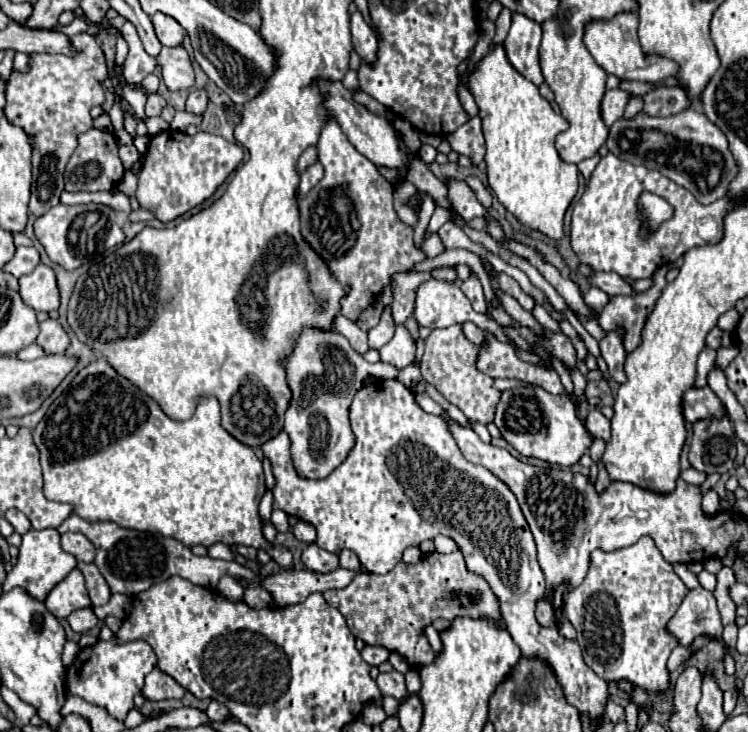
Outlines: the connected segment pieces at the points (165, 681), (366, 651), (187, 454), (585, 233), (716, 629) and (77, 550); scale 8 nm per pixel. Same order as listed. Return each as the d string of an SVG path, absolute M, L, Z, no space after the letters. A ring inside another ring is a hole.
M152 670L148 676L146 676L146 684L144 684L144 690L142 694L148 698L148 700L166 700L166 698L182 698L184 696L184 688L168 674L164 674L162 670Z
M366 645L360 654L370 666L379 666L388 660L390 651L380 646Z
M96 360L90 366L86 366L84 370L80 370L78 376L72 380L70 388L52 402L52 406L46 412L46 416L34 428L32 440L34 438L38 440L38 444L42 448L46 448L46 450L38 450L40 452L40 466L42 466L42 474L44 474L44 496L48 500L70 504L80 518L84 518L88 522L114 522L114 524L118 524L122 528L132 528L132 530L140 530L140 532L152 532L152 534L160 534L160 536L166 536L166 538L176 538L188 548L192 548L196 544L202 544L202 546L208 548L208 546L212 546L216 542L222 542L226 546L254 546L256 550L264 550L266 554L270 554L270 558L280 568L292 570L292 552L286 546L274 546L274 544L266 542L266 538L262 534L260 514L258 514L258 502L260 502L260 498L264 496L264 490L266 490L262 464L256 458L252 448L244 446L242 442L236 442L236 438L232 438L220 426L220 404L216 402L216 398L202 398L198 408L196 408L196 412L194 412L194 416L184 420L184 422L170 420L148 394L144 394L140 388L136 388L124 376L120 376L104 360Z
M606 154L596 164L594 172L590 174L586 192L574 206L572 232L570 232L572 250L576 252L580 262L590 266L592 270L616 272L618 276L630 280L650 278L660 266L674 262L692 246L720 242L724 214L728 214L728 210L732 210L728 198L720 198L708 206L702 206L688 190L664 178L658 170L648 170L646 166L634 166L630 162L616 158L614 154ZM644 190L666 198L674 206L674 216L666 220L660 226L660 230L648 236L646 240L638 236L640 220L636 214L636 198Z
M700 586L690 590L680 610L668 622L668 632L674 634L682 646L692 644L698 634L710 634L722 641L723 625L714 594L708 594L708 590Z
M66 532L62 536L62 548L72 554L78 562L94 562L96 556L96 548L92 546L92 542L88 542L88 538L84 538L84 534L80 532Z

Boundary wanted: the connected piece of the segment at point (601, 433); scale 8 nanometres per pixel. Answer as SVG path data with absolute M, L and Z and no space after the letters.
M594 408L594 410L590 410L590 414L588 414L588 418L586 418L586 428L588 428L588 432L590 432L594 438L604 438L604 440L608 440L610 420L604 418L604 414L602 414L598 408Z

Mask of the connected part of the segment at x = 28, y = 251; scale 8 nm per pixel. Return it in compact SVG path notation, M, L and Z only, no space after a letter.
M18 246L14 258L2 270L4 272L10 272L16 278L20 278L24 274L30 274L38 264L40 264L40 254L38 254L38 250L34 246L32 248Z

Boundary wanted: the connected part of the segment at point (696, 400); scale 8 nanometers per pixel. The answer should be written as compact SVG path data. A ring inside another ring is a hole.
M706 386L706 388L690 388L682 396L682 416L686 422L696 422L700 418L724 414L724 404L720 398Z

